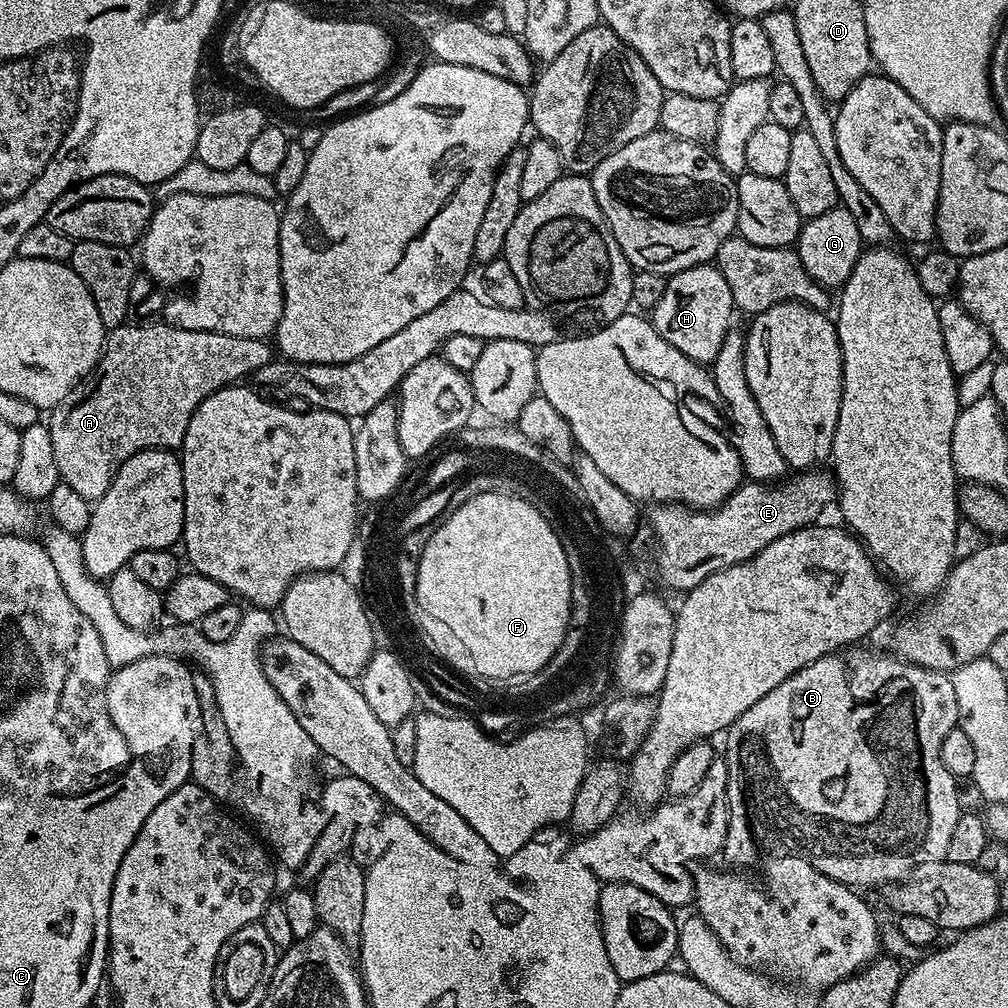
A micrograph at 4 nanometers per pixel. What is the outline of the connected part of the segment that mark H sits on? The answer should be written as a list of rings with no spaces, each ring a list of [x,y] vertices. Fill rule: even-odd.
[[[715,263],[695,264],[681,272],[668,277],[666,294],[662,294],[658,306],[650,310],[652,325],[674,346],[674,350],[682,350],[686,358],[696,364],[711,365],[713,358],[722,346],[722,338],[726,338],[733,323],[734,305],[730,286],[726,286],[726,278],[722,278],[720,269]]]

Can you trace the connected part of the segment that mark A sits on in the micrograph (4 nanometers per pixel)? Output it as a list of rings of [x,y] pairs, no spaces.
[[[125,322],[107,333],[104,351],[90,375],[62,402],[47,413],[46,423],[54,445],[54,462],[58,462],[60,479],[82,498],[101,500],[110,490],[110,482],[134,454],[151,448],[176,450],[186,438],[186,426],[194,410],[205,398],[220,388],[235,385],[243,376],[251,377],[274,358],[274,348],[267,339],[238,338],[234,334],[218,334],[202,330],[182,330],[173,324],[132,324]]]

